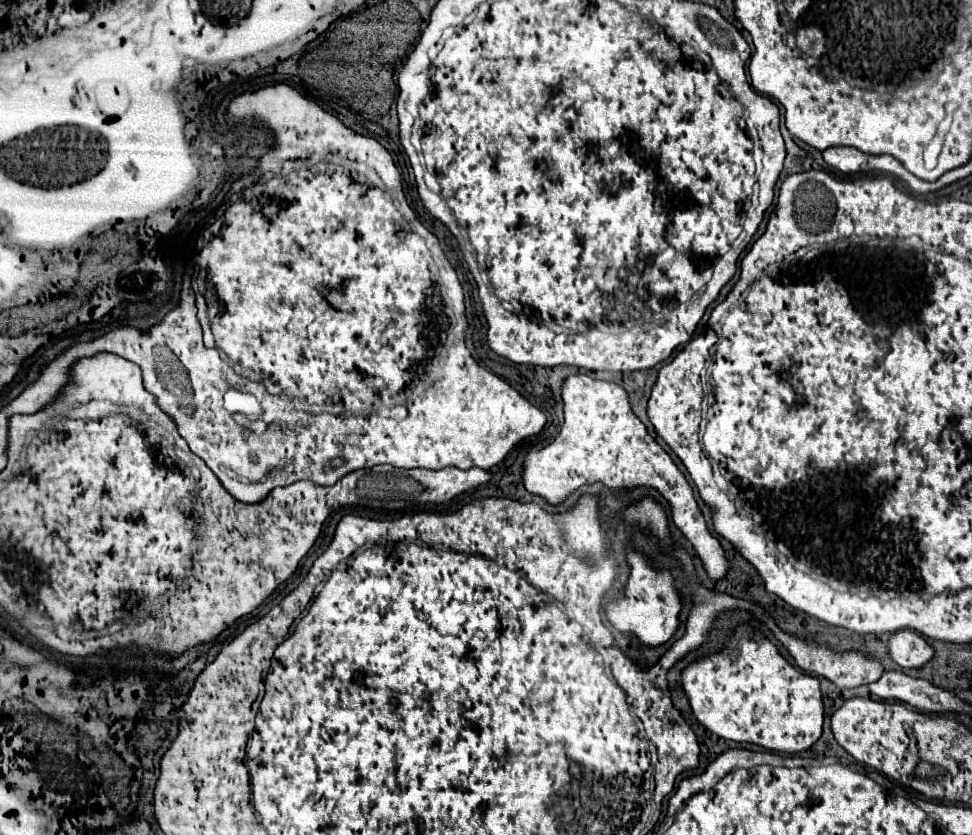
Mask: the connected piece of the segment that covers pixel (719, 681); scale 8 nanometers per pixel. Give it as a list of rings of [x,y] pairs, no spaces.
[[[740,625],[728,649],[710,655],[682,671],[682,685],[696,719],[728,741],[760,745],[780,753],[810,749],[824,721],[820,681],[792,667],[778,649],[750,625]]]

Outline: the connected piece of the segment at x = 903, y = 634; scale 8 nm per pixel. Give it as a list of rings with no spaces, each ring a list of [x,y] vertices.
[[[898,631],[888,641],[888,653],[894,663],[904,669],[922,667],[932,659],[932,647],[916,631]]]

